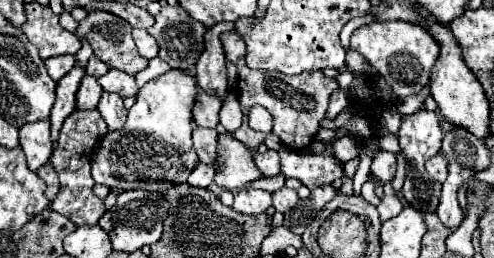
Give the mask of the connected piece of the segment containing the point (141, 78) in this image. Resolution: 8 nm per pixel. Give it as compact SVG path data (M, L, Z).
M159 57L151 59L148 66L135 75L138 89L141 89L151 79L170 70L173 70L173 68Z

